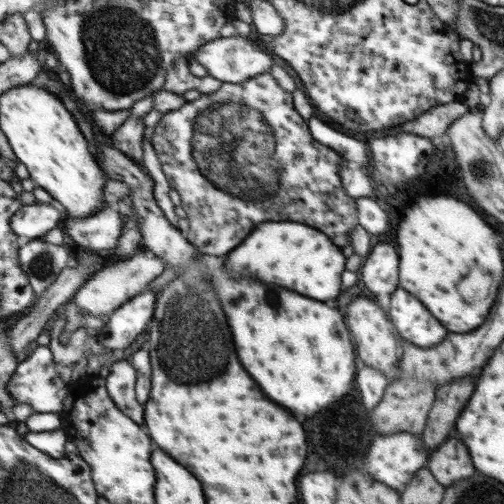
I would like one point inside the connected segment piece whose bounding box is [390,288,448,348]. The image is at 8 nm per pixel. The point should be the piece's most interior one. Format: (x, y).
(414, 322)

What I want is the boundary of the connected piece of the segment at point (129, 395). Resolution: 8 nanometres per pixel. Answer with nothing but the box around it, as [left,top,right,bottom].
[105,361,145,424]

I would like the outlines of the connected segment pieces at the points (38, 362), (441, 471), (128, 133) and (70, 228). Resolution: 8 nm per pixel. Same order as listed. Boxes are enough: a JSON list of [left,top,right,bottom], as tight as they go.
[[7,346,68,415],[426,434,474,486],[111,93,155,164],[65,206,123,253]]

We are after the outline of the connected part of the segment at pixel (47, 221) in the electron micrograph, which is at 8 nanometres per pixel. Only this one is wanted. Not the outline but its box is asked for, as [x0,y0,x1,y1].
[10,204,65,240]

